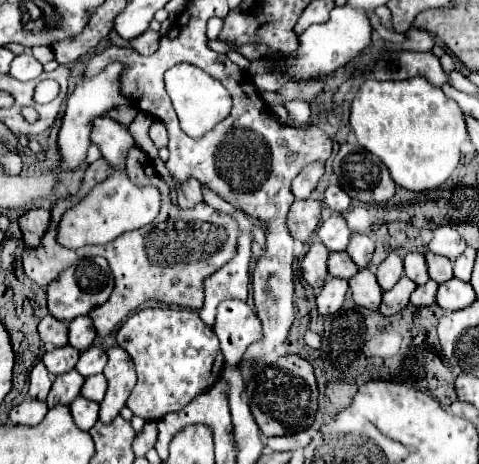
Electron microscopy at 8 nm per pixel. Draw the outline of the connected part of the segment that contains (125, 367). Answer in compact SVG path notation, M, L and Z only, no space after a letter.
M110 347L108 365L104 367L104 377L108 379L108 391L100 403L100 421L108 423L126 405L126 399L136 383L136 369L130 355L122 347Z

